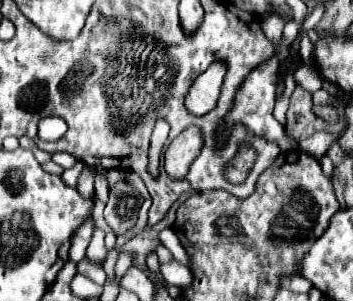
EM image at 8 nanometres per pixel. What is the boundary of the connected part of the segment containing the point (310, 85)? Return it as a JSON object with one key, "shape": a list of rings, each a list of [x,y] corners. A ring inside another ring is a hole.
{"shape":[[[299,67],[299,69],[295,71],[295,81],[297,81],[297,85],[301,85],[303,89],[307,89],[309,93],[319,91],[321,85],[323,85],[321,77],[319,77],[311,67]]]}

